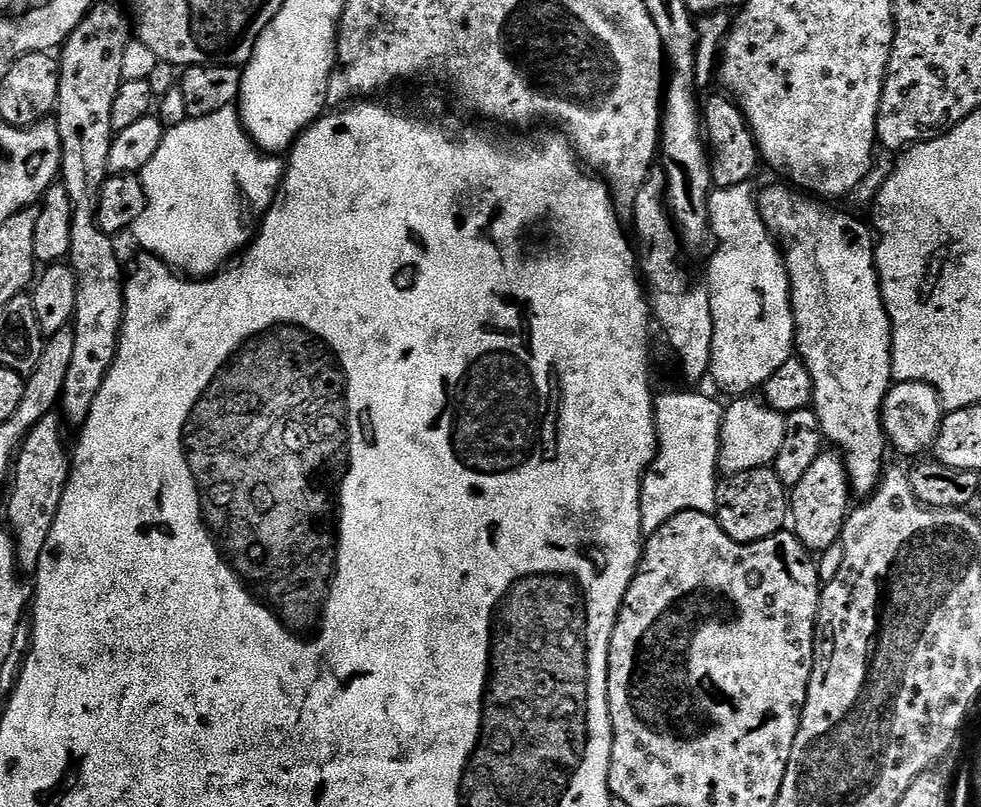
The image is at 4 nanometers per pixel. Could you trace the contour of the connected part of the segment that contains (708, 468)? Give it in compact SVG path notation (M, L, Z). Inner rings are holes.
M672 392L665 396L657 395L656 436L660 446L656 461L652 464L644 479L642 498L642 530L645 537L653 536L666 522L670 522L683 512L715 513L716 485L718 483L718 465L720 463L720 423L724 421L724 408L716 400L703 396L700 392L684 392L680 400Z

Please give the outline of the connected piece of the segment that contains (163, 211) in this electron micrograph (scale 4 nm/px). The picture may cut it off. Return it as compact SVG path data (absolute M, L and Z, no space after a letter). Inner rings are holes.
M235 107L187 118L165 131L162 146L158 146L154 158L138 173L143 204L140 217L130 229L131 235L136 235L147 255L158 257L177 273L188 278L207 278L248 247L258 218L263 217L276 199L285 167L279 155L261 151Z

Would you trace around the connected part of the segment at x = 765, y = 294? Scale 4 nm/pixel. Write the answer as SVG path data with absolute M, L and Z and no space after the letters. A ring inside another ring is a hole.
M751 183L730 186L729 188L716 188L708 198L708 215L710 217L710 232L716 236L716 253L712 256L712 261L708 264L708 280L706 287L710 296L710 310L714 318L714 342L712 343L712 367L710 369L711 379L716 379L716 384L720 388L725 388L729 392L729 397L740 398L763 386L767 380L782 367L787 360L793 359L796 348L796 314L792 311L792 281L788 278L788 266L785 253L781 245L774 239L773 233L769 232L768 225L765 224L757 197L752 196Z

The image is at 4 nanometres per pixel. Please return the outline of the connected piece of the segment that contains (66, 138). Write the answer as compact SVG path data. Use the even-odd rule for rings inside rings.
M93 3L82 22L71 32L59 53L60 97L54 113L60 129L60 171L62 183L73 202L70 250L67 259L76 276L76 314L74 317L74 358L66 370L62 412L76 426L88 421L94 398L116 356L120 327L124 321L124 280L120 260L116 257L113 237L101 230L94 207L100 188L108 179L108 159L112 145L112 115L122 78L122 53L134 28L120 8L112 4Z

